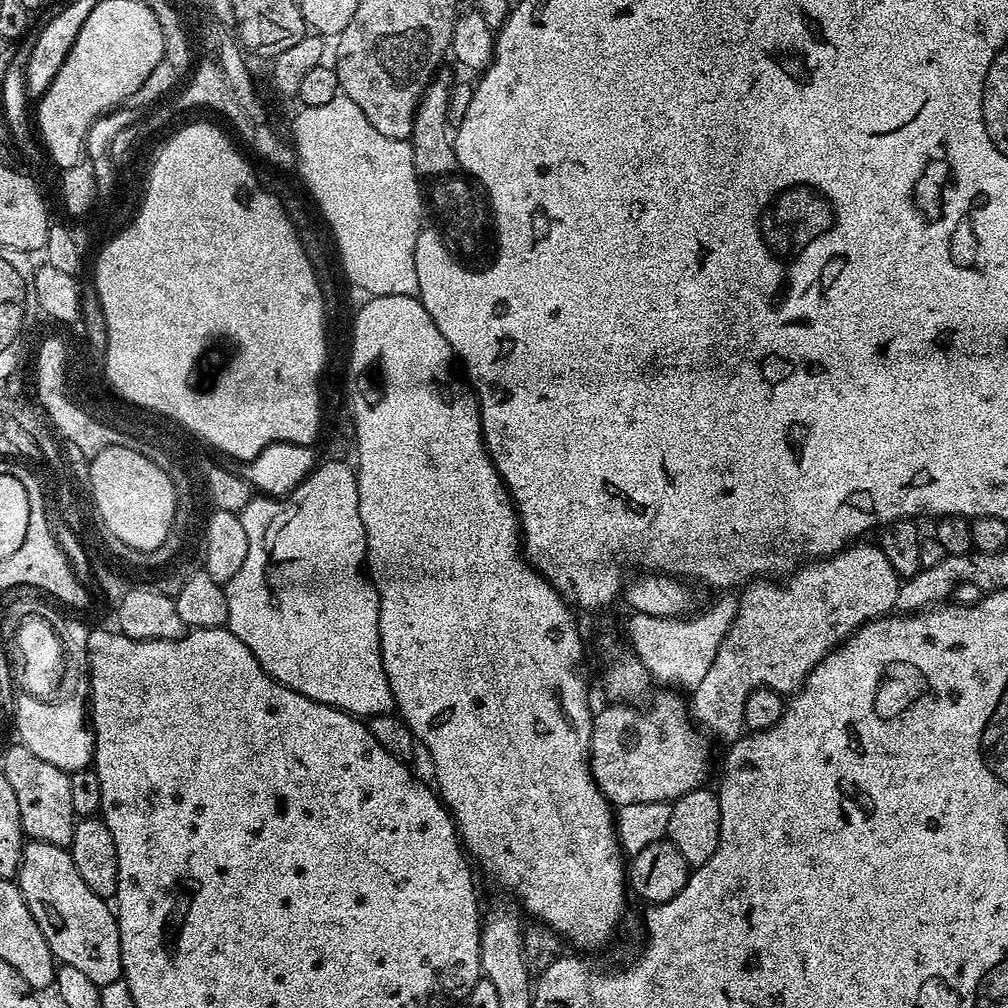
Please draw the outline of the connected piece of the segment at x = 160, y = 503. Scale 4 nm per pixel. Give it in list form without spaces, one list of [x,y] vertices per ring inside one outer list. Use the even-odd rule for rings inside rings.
[[[125,445],[108,446],[87,467],[93,502],[110,534],[144,553],[166,544],[175,512],[175,488],[167,473]]]

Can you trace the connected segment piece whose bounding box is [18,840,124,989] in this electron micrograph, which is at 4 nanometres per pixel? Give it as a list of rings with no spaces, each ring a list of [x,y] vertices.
[[[28,840],[22,850],[18,883],[26,906],[30,906],[30,914],[34,914],[34,922],[38,922],[38,930],[42,930],[53,957],[61,965],[72,966],[86,974],[100,989],[123,977],[120,927],[115,911],[109,901],[94,894],[94,890],[82,882],[82,874],[78,874],[78,866],[74,866],[74,858],[67,847],[59,848],[50,842]]]

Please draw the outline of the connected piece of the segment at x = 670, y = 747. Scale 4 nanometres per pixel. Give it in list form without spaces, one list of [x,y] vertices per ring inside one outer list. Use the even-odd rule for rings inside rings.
[[[660,690],[648,709],[633,706],[628,702],[615,702],[609,708],[595,713],[592,718],[592,741],[588,764],[592,767],[592,777],[609,804],[619,806],[634,802],[671,802],[682,794],[701,787],[708,776],[712,764],[712,752],[705,733],[694,723],[689,705],[679,691]]]

